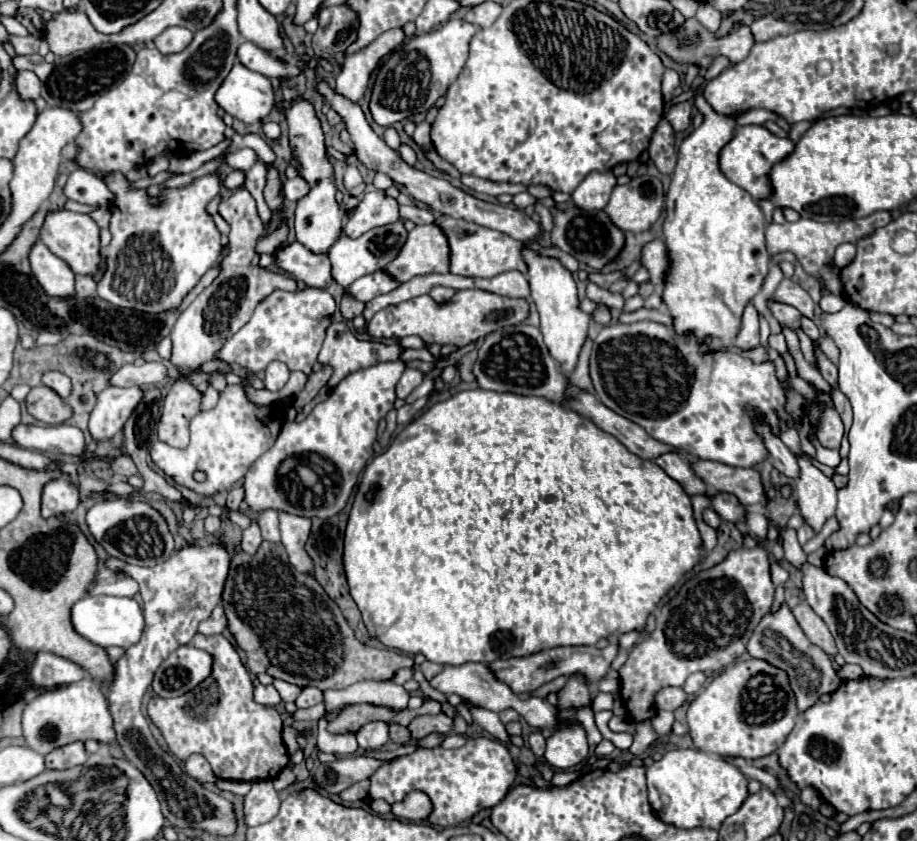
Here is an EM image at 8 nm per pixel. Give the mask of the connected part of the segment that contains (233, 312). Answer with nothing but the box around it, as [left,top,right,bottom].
[171,188,297,370]

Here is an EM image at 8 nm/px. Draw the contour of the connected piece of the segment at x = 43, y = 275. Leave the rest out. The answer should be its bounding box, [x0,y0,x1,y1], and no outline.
[31,240,75,298]

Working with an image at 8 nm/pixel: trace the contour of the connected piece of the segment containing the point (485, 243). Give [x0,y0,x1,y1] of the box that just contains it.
[435,216,527,278]

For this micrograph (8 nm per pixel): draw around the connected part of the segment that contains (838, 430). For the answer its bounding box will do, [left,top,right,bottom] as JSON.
[817,402,845,450]

